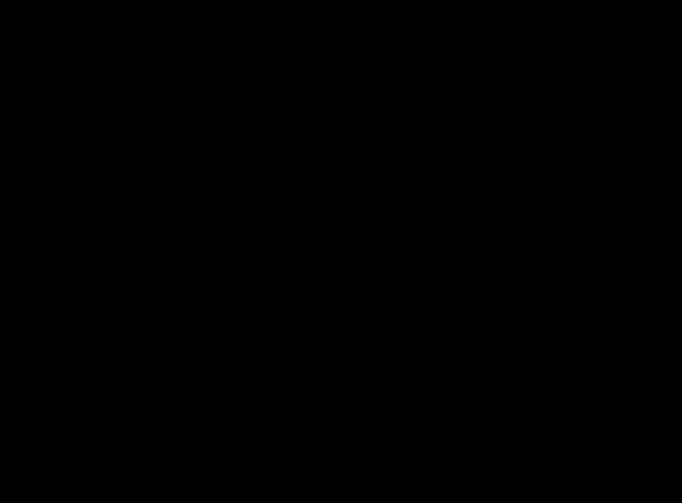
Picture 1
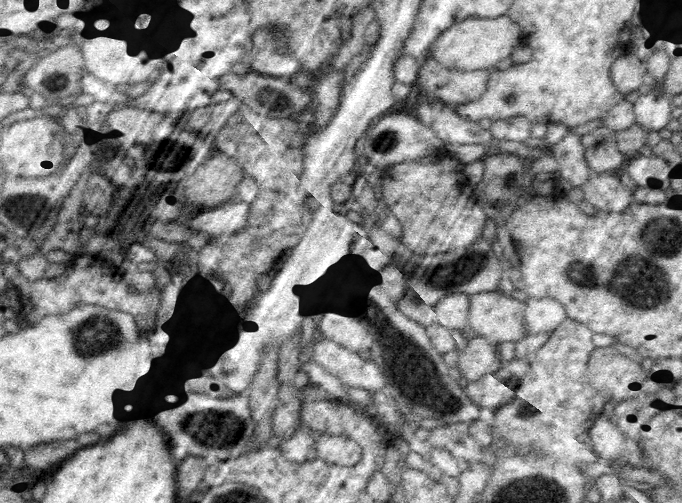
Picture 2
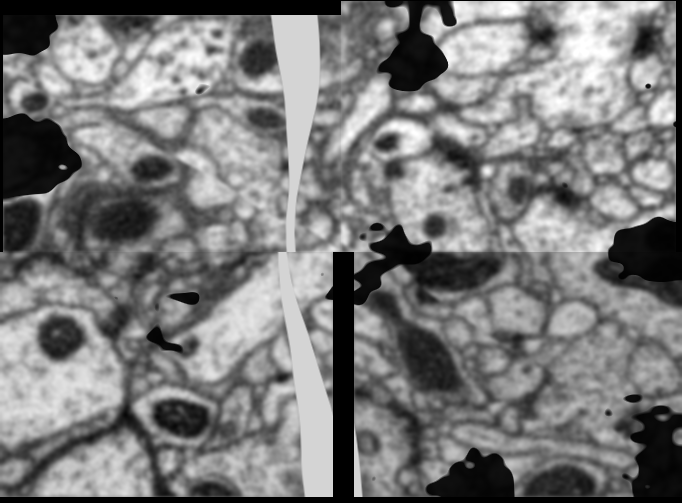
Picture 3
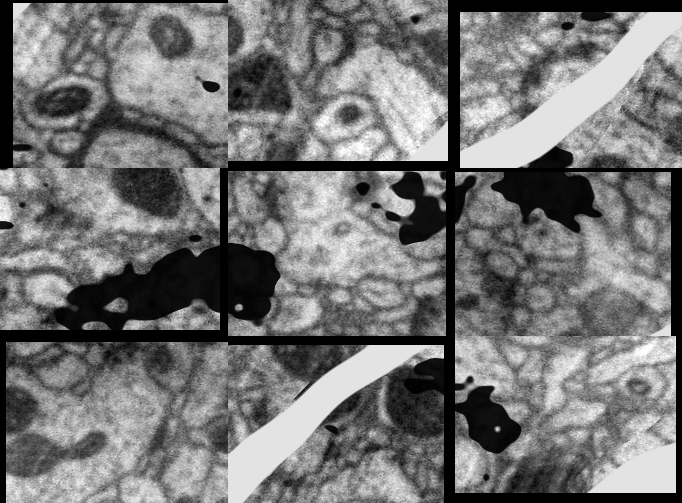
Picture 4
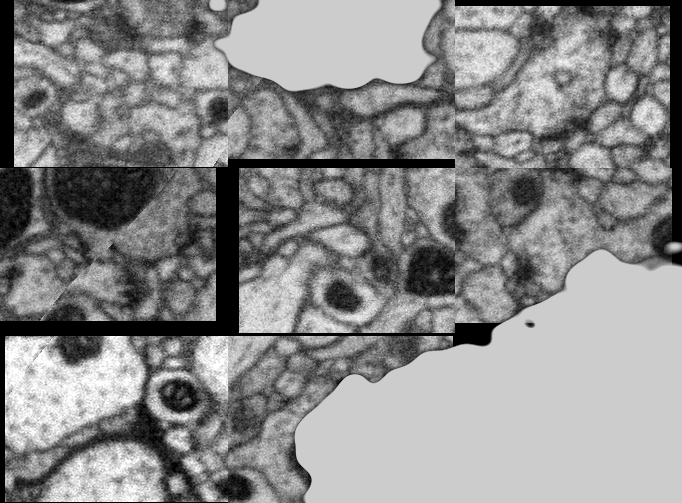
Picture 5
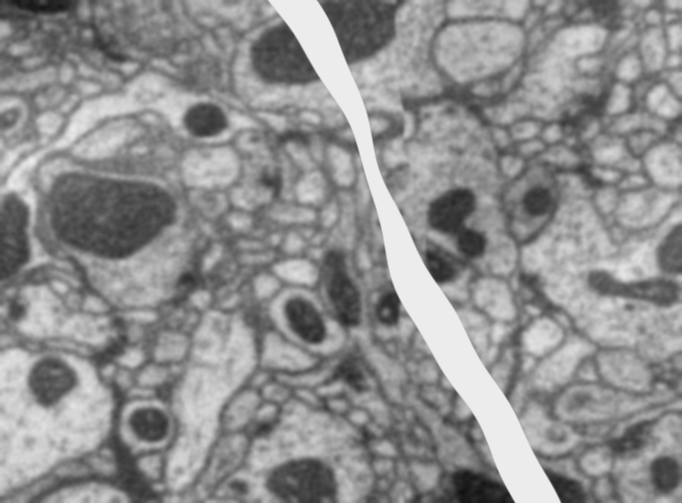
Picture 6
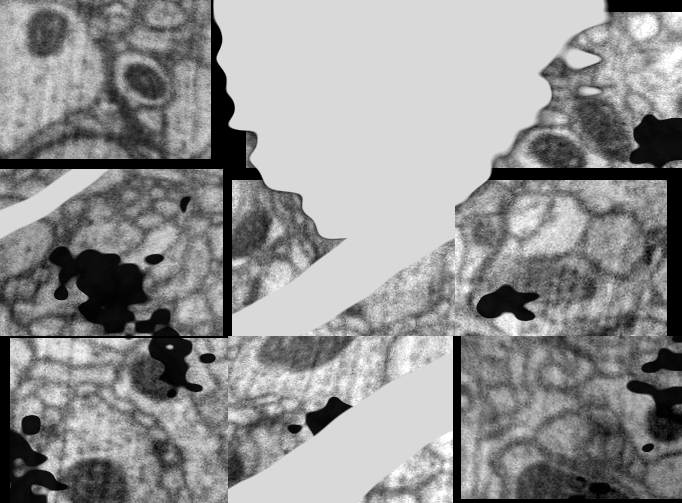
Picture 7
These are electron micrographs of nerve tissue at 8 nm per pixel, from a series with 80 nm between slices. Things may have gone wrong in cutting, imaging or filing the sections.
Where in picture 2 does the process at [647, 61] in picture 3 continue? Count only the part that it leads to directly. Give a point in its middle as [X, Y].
[627, 72]

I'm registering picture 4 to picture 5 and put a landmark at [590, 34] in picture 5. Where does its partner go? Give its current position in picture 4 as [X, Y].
[306, 190]

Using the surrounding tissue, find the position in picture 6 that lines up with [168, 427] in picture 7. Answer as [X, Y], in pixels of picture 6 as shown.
[370, 422]

